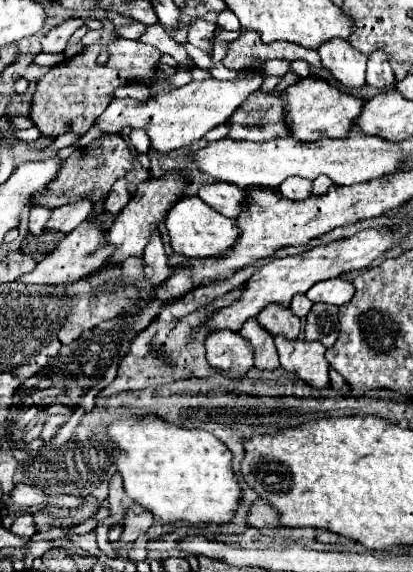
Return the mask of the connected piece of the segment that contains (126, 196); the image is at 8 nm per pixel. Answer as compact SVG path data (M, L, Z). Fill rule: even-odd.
M118 179L114 185L112 185L112 191L104 203L104 211L106 213L112 213L112 215L118 215L124 205L130 201L130 193L128 193L128 183L126 179Z

